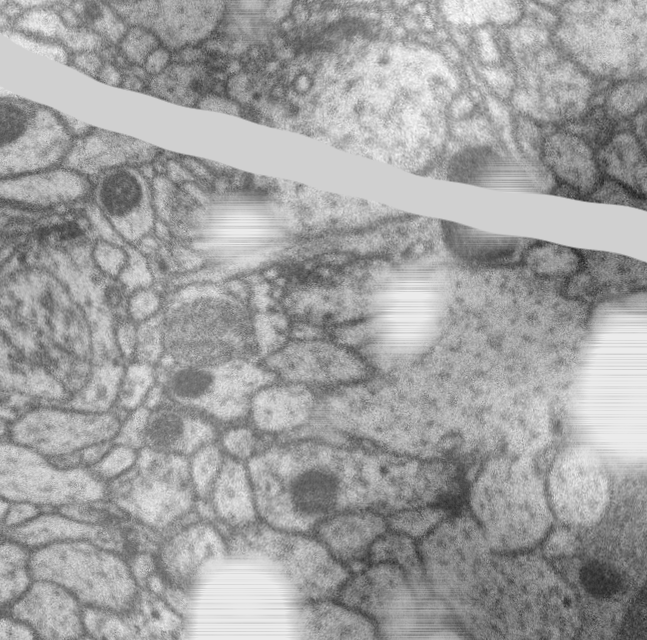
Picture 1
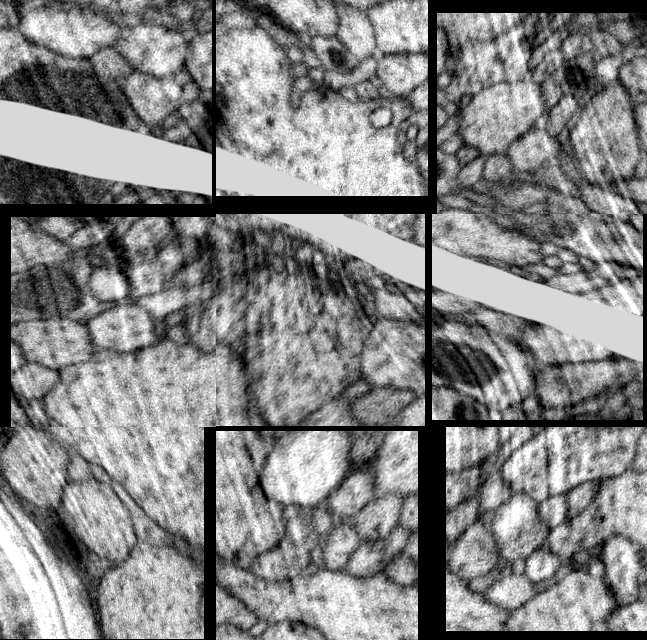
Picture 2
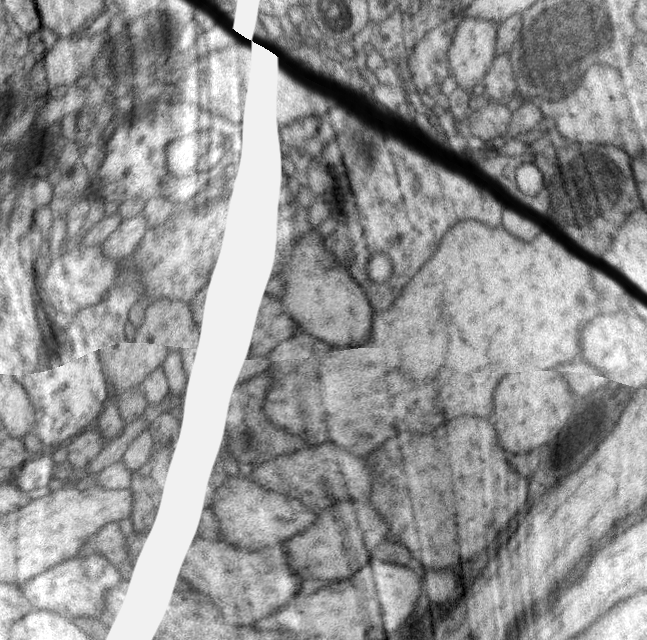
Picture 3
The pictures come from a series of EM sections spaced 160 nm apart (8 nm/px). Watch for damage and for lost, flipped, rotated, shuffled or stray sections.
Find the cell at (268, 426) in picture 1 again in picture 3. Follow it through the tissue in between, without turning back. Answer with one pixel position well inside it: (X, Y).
(330, 307)

